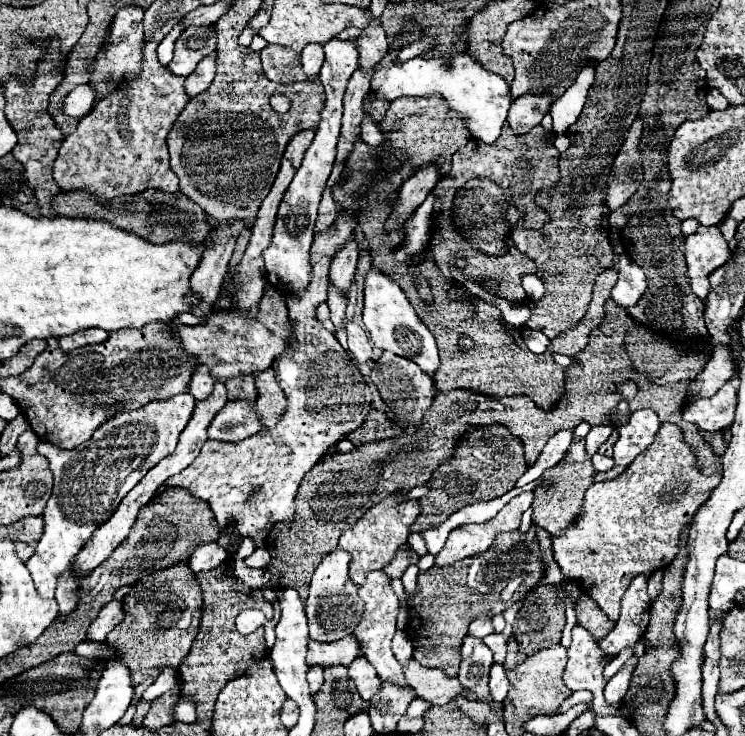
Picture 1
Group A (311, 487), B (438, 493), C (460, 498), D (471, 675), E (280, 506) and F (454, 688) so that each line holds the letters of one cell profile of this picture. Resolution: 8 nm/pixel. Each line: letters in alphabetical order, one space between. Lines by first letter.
A
B C
D
E
F

